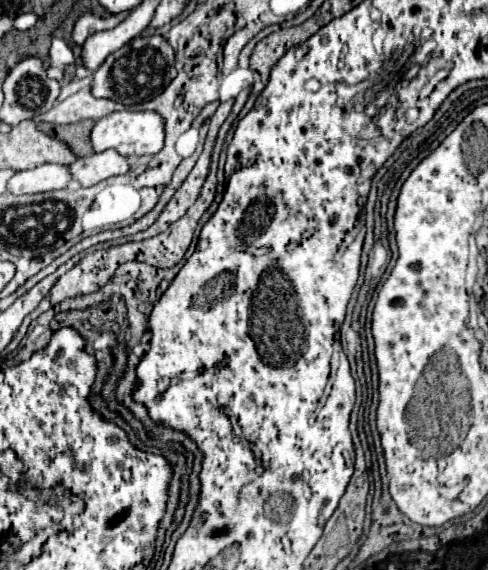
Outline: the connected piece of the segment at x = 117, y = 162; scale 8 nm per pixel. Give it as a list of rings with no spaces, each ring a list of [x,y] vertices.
[[[100,152],[100,154],[92,154],[86,158],[78,158],[74,164],[68,166],[70,176],[80,182],[84,188],[94,186],[110,176],[118,176],[118,174],[126,174],[130,170],[128,166],[128,158],[120,156],[118,152]]]

